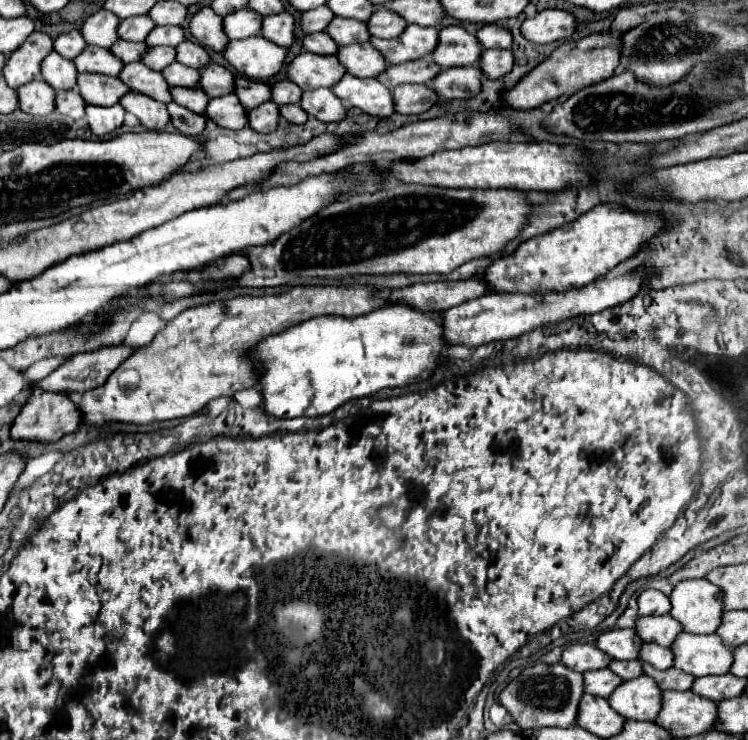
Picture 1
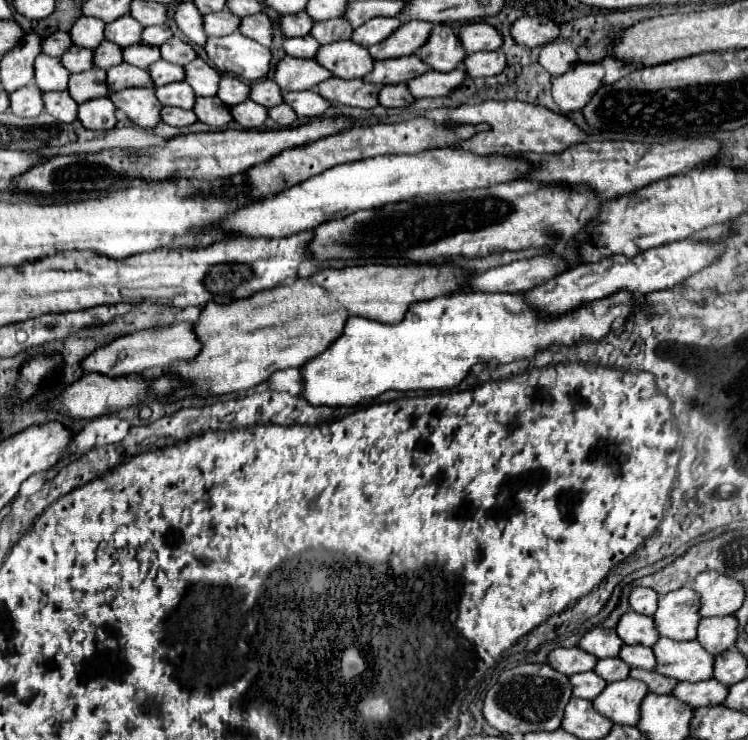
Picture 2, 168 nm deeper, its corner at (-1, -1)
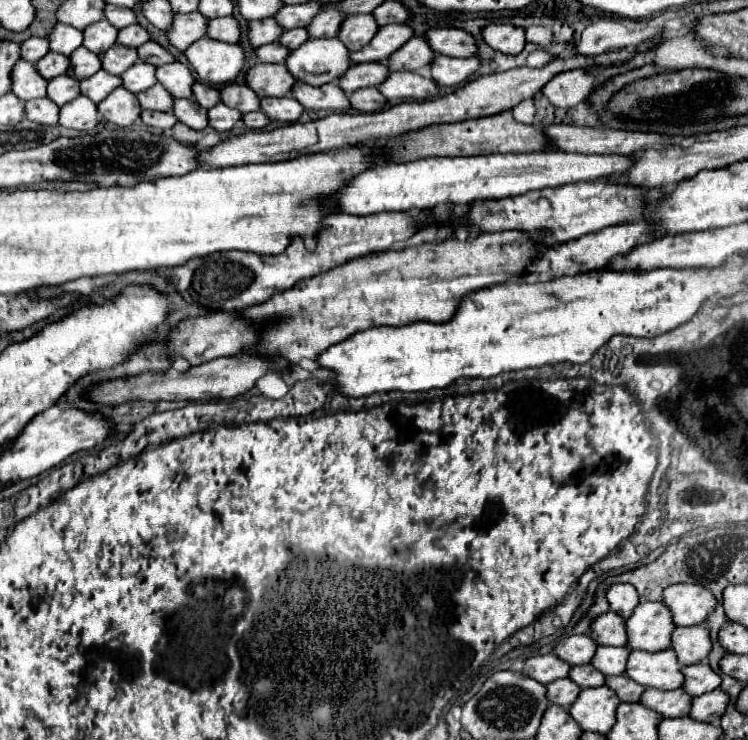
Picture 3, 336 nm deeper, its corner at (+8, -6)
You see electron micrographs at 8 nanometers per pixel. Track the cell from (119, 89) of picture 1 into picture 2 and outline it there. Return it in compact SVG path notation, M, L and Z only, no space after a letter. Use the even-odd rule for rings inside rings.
M97 68L79 72L79 74L71 74L67 90L77 104L85 100L93 100L97 96L109 96L109 90L105 84L105 72Z

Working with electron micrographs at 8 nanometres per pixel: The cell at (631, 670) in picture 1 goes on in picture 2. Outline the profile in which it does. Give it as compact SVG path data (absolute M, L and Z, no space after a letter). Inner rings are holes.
M605 658L597 660L593 672L601 676L605 682L615 682L615 680L625 680L629 676L629 666L621 662L621 658Z

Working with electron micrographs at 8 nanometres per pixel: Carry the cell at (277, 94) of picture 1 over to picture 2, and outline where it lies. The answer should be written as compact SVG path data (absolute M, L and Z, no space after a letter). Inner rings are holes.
M265 78L265 80L257 80L251 84L249 100L257 102L265 108L273 108L273 106L279 106L283 102L283 94L277 88L277 84L273 84L273 80Z

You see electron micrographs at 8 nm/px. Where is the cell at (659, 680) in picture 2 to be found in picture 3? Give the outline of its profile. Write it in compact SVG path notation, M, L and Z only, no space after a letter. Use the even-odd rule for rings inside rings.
M628 675L608 677L608 679L606 679L606 685L608 685L610 689L614 689L622 701L638 701L638 699L642 697L642 693L646 691L644 685L636 683L636 681L630 679Z

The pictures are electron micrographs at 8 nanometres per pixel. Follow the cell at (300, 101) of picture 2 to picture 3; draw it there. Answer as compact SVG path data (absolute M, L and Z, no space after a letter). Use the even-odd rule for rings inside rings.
M264 97L262 99L262 111L280 123L296 123L300 115L304 113L304 107L292 97Z

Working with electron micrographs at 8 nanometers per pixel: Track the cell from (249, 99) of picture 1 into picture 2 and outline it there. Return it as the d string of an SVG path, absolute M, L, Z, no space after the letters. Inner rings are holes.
M223 76L221 78L219 90L217 90L217 98L223 104L229 104L229 106L241 104L243 100L247 100L247 94L249 94L249 86L243 84L241 80L237 80L235 76Z

